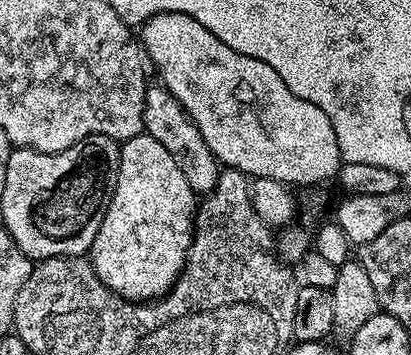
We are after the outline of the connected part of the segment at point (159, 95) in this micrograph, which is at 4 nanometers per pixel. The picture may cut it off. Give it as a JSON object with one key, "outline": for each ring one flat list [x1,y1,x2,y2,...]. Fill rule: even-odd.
{"outline":[[151,84,147,87,145,96,145,112,143,113,143,128,145,133,153,136,161,144,165,144,165,152,177,160,177,168,189,180,189,188,194,190,196,195,206,196,217,184,221,163,215,159,213,152,209,152,209,144,201,140,201,132,197,132,197,124,177,104,177,100,172,94,162,86,162,84]]}

